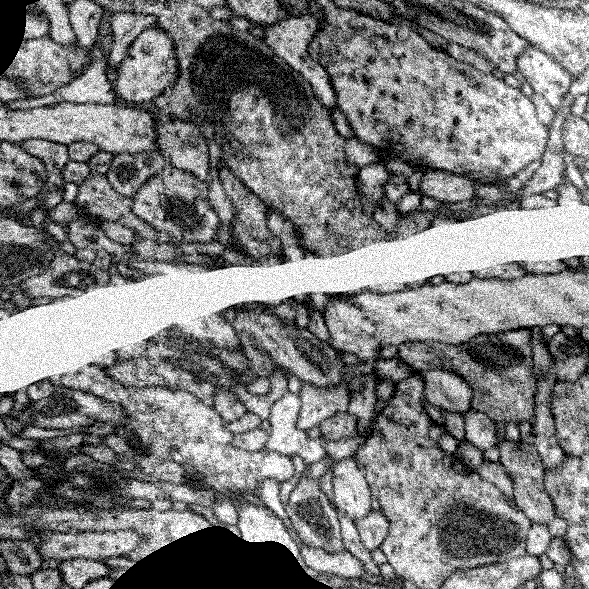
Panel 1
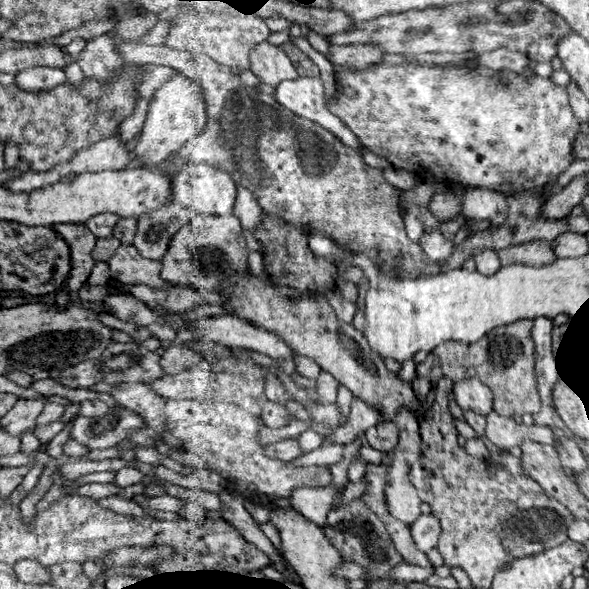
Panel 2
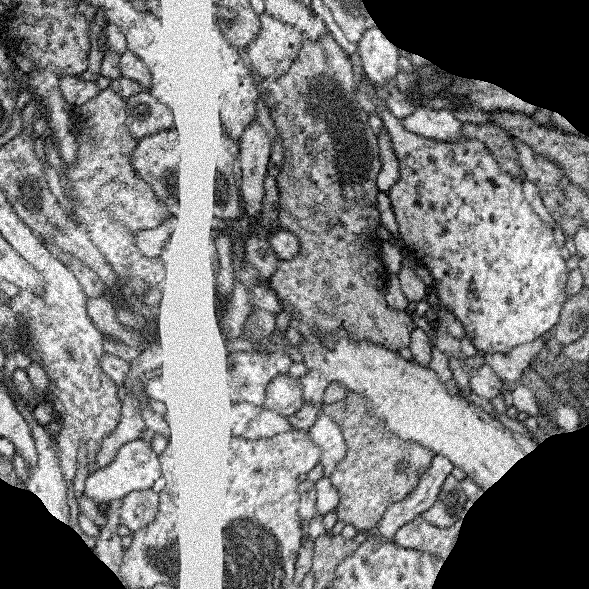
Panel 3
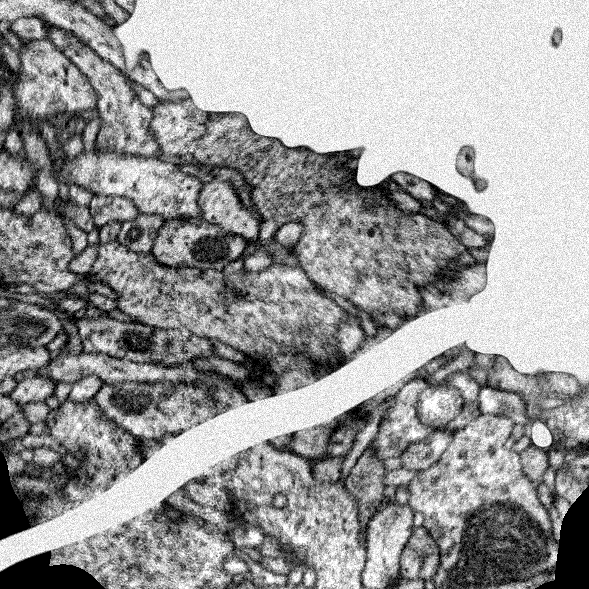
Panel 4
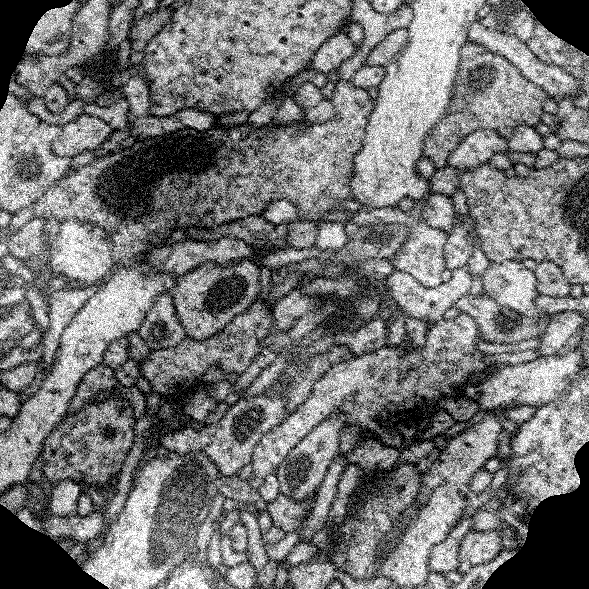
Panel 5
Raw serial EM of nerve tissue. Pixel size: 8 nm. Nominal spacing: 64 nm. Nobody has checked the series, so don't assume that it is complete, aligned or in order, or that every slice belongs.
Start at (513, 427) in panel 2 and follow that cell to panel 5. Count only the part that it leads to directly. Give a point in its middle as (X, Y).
(527, 139)

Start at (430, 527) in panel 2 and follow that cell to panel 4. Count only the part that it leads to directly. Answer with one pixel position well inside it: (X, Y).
(420, 558)

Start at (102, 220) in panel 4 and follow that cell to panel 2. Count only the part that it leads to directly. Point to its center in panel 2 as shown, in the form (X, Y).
(102, 226)

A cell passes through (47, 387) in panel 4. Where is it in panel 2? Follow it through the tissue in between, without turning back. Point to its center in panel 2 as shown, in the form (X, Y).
(22, 418)

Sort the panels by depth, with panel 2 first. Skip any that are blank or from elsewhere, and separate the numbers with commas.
2, 1, 5, 3, 4

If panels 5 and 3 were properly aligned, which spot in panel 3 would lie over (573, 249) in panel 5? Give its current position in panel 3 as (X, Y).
(166, 533)

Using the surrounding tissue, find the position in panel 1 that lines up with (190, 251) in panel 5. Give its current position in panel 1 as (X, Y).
(206, 164)

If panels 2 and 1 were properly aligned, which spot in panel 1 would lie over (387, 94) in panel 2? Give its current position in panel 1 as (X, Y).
(377, 54)

